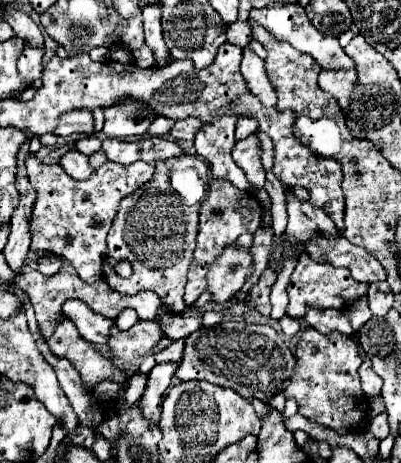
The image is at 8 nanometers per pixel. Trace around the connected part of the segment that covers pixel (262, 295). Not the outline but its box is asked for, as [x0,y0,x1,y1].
[246,270,276,316]

